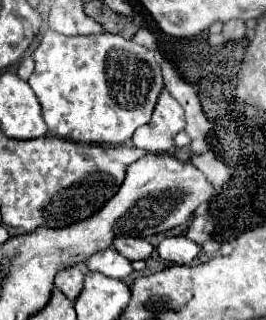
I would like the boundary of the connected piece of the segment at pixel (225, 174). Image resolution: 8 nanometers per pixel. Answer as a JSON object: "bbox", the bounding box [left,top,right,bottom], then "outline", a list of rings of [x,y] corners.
{"bbox":[190,150,232,193],"outline":[[[212,150],[195,155],[190,153],[190,161],[199,168],[214,185],[217,193],[222,192],[222,186],[230,182],[232,168],[228,168],[221,158],[218,158]]]}

